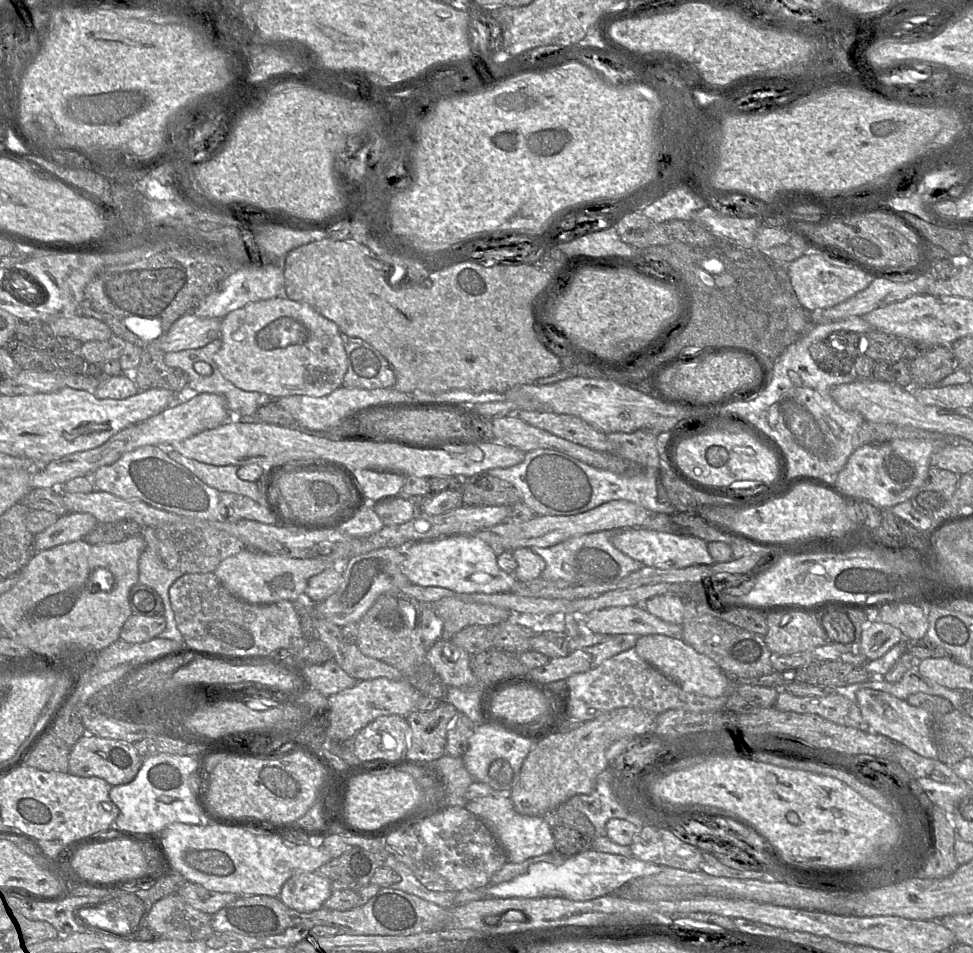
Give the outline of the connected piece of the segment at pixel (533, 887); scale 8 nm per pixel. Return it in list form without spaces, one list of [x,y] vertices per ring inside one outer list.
[[[593,849],[567,857],[563,862],[540,862],[512,880],[486,888],[486,897],[537,898],[564,897],[573,901],[588,901],[617,892],[629,881],[658,874],[667,866],[659,866],[634,857],[601,853]]]

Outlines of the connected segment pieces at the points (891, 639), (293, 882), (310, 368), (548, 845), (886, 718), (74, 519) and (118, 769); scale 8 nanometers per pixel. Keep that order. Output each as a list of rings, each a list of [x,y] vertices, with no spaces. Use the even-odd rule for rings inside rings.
[[[883,622],[868,623],[861,633],[860,652],[867,660],[874,660],[901,641],[903,634],[898,628]]]
[[[317,870],[291,876],[283,885],[278,898],[293,910],[310,912],[323,908],[330,895],[331,881]]]
[[[282,294],[275,298],[247,303],[243,307],[228,313],[221,319],[219,339],[221,340],[221,347],[213,356],[213,361],[222,376],[244,391],[266,394],[272,399],[281,399],[286,396],[294,395],[307,395],[312,397],[326,396],[342,386],[343,378],[347,372],[347,357],[343,342],[340,338],[340,330],[338,326],[309,305],[290,300]]]
[[[494,791],[492,795],[465,802],[464,807],[488,827],[501,845],[509,862],[520,863],[554,851],[552,828],[548,823],[541,816],[518,814],[507,793]]]
[[[860,689],[855,702],[871,731],[883,735],[897,744],[903,744],[925,758],[937,759],[936,743],[933,737],[933,716],[925,709],[910,705],[889,693],[873,689]]]
[[[69,513],[42,532],[34,535],[34,553],[83,538],[98,525],[97,520],[88,513]]]
[[[85,731],[85,735],[70,749],[68,773],[79,777],[98,777],[111,786],[117,786],[131,782],[138,774],[142,761],[133,743],[101,738]]]

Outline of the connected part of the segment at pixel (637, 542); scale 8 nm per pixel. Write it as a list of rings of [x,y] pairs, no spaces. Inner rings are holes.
[[[628,528],[615,531],[612,543],[618,550],[647,567],[681,569],[715,563],[714,558],[708,551],[708,543],[695,536],[682,536],[681,534],[660,532],[646,528]]]

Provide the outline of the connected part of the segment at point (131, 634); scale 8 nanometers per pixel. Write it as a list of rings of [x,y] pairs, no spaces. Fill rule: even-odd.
[[[131,615],[123,625],[119,639],[127,643],[148,642],[157,638],[165,627],[164,616]]]

